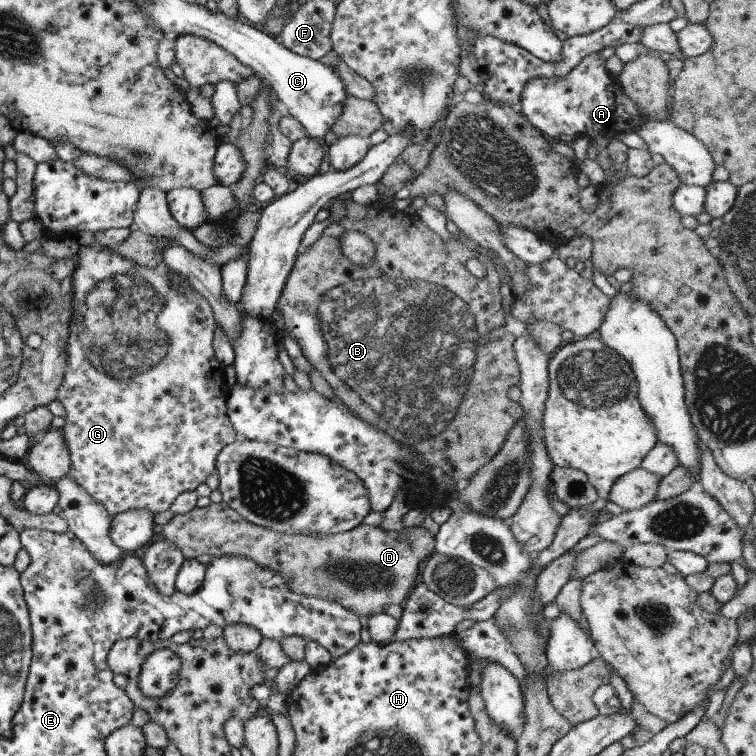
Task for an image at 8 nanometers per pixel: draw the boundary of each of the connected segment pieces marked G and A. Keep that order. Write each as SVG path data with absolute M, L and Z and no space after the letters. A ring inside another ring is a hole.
M79 246L79 250L77 254L75 254L75 258L76 265L72 274L72 291L74 292L72 295L72 317L71 326L68 328L68 339L66 340L66 369L64 370L61 384L59 385L58 391L56 392L56 399L61 402L61 406L63 406L65 410L65 425L63 425L61 430L64 441L66 442L68 453L70 454L70 467L67 475L69 475L70 479L73 479L74 482L80 486L81 490L89 494L89 496L91 496L91 498L93 498L96 503L103 505L103 508L109 513L110 517L114 517L116 514L131 509L147 509L153 514L167 510L171 502L175 500L175 497L178 494L181 494L185 491L194 491L197 486L199 486L199 484L205 482L205 478L207 478L207 476L209 476L209 474L211 474L215 468L215 459L219 454L219 451L225 445L228 445L237 439L237 434L235 434L234 430L232 429L231 423L228 421L226 415L225 399L226 392L229 390L229 387L227 384L225 384L225 380L223 379L223 370L225 366L215 358L215 352L212 347L216 322L214 321L211 307L209 306L209 303L190 286L184 287L183 291L179 291L176 287L171 287L168 278L173 274L173 272L167 270L167 268L163 267L162 265L155 270L148 269L129 262L120 256L117 256L114 253L114 250L111 250L111 248L100 246L95 250L90 247Z
M591 53L585 55L565 77L528 80L521 91L517 111L527 119L533 128L536 128L550 141L559 141L559 136L572 136L573 138L583 136L593 140L597 135L601 135L603 138L611 139L615 134L635 132L647 118L645 118L644 112L642 116L641 109L623 94L618 81L607 72L604 64L605 60L599 53Z

